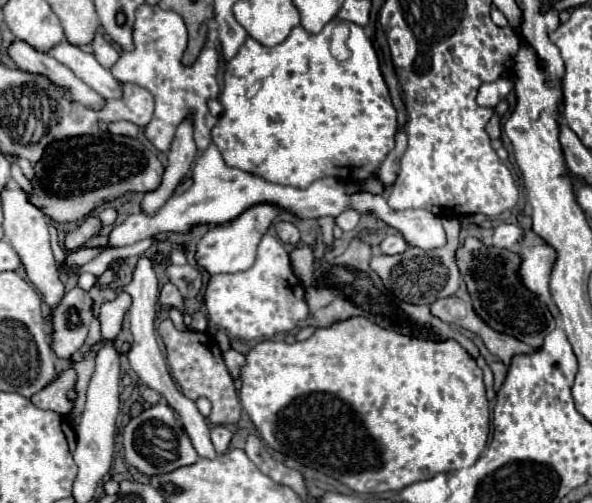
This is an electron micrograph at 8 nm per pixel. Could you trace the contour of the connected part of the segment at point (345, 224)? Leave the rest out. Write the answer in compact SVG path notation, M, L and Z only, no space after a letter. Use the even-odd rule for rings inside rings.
M346 209L342 215L338 215L338 217L336 217L336 225L338 225L338 227L342 227L344 231L348 231L348 227L356 227L354 217L358 217L358 213L356 213L354 209ZM350 217L352 217L352 221L348 221Z

